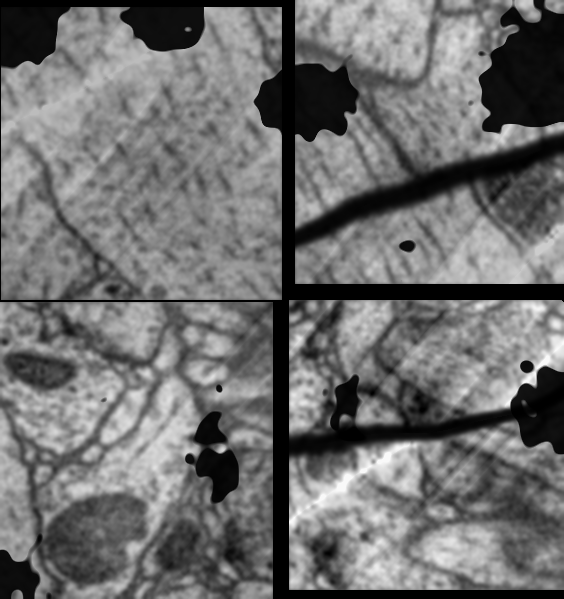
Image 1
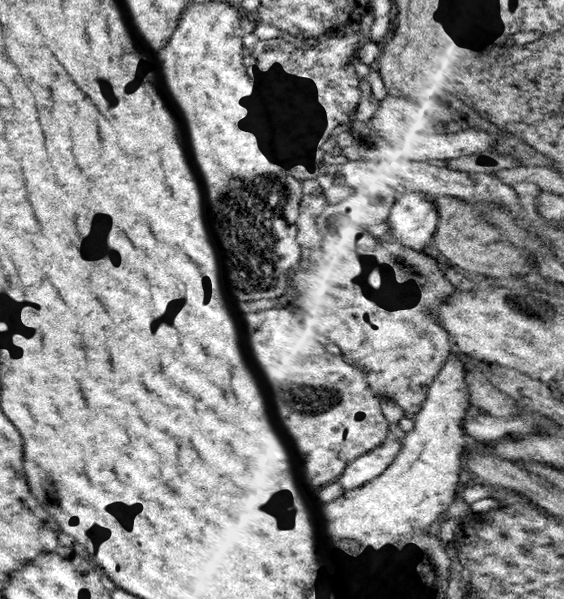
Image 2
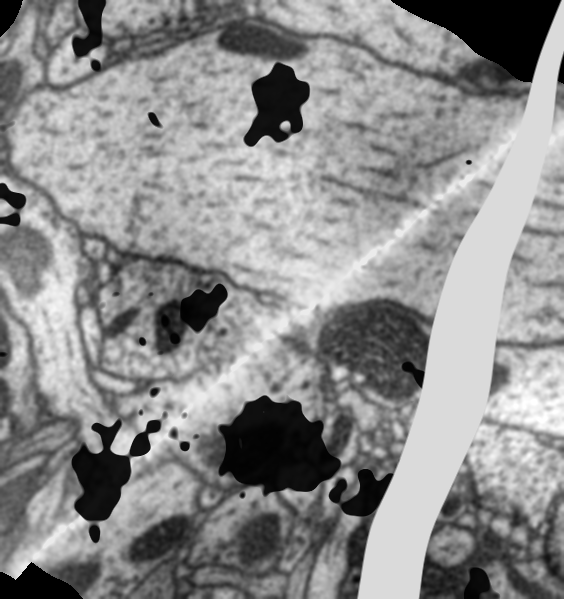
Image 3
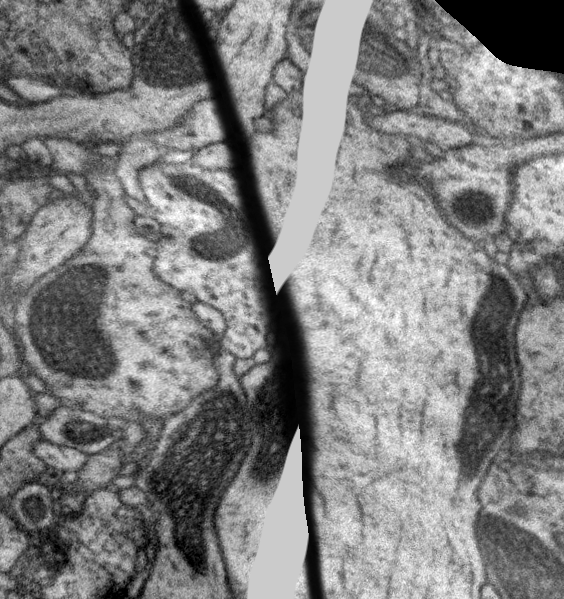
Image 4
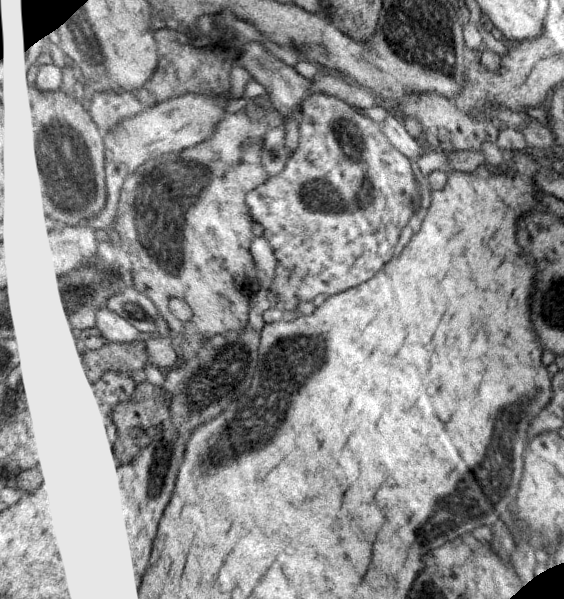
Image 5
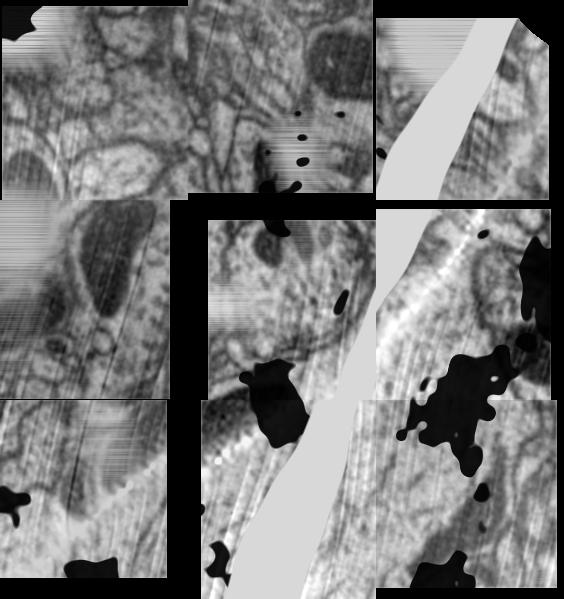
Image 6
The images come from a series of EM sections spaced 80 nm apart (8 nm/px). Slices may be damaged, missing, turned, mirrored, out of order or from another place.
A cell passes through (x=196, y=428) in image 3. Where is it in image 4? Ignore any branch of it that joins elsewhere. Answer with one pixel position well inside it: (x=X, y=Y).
(x=100, y=331)

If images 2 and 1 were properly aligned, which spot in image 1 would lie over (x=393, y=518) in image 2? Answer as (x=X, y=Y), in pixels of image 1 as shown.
(x=150, y=474)

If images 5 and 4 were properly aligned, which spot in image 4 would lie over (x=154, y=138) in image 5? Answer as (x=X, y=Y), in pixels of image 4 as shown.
(x=29, y=268)

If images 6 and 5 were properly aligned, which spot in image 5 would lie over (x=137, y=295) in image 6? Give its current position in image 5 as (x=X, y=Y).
(x=202, y=261)

